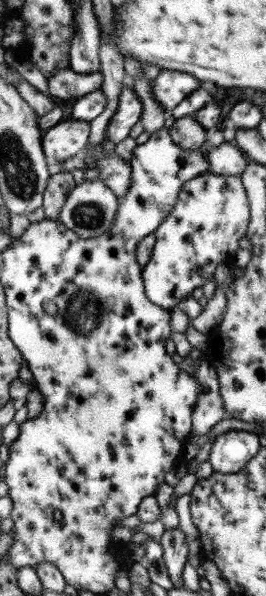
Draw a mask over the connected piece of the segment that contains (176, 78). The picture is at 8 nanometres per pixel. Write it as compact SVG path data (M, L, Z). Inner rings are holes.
M163 69L153 80L153 94L166 111L172 112L177 104L205 85L205 82L186 71Z

